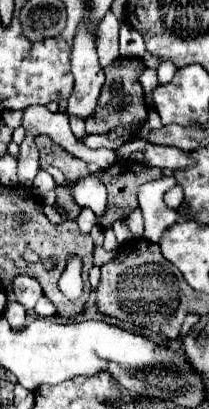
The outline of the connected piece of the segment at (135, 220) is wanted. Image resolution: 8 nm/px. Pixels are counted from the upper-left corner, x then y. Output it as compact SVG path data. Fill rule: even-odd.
M136 208L136 210L126 218L126 224L128 224L130 232L132 232L136 238L142 238L142 232L144 232L144 218L142 218L140 208Z

